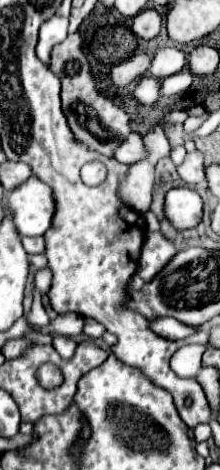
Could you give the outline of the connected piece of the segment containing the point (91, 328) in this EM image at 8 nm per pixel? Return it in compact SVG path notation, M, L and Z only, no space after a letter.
M86 319L82 333L84 333L86 337L90 337L90 339L98 339L98 337L104 333L104 327L102 327L100 323L96 323L94 319Z

